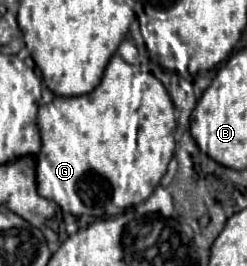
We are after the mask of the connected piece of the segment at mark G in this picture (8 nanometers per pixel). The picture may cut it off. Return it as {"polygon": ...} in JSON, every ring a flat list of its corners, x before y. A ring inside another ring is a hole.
{"polygon":[[119,54,109,60,103,80,93,92,71,98,55,96,53,102,39,106,37,124,43,140,43,148,37,155,37,191,43,198,57,202,62,212,73,216,89,214,105,218,119,214,121,209,137,206,153,192,155,186,159,186,175,150,175,106,167,90,153,74,127,64]]}

